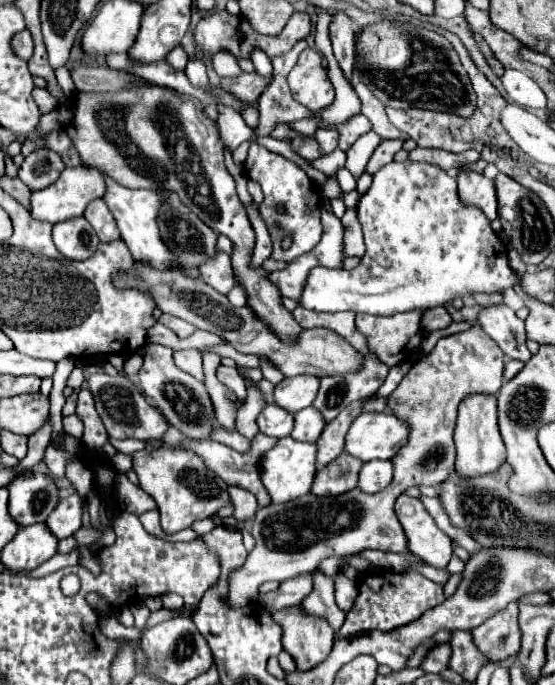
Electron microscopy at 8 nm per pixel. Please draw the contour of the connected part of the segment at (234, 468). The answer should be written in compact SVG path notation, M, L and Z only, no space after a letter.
M257 433L251 441L251 449L247 453L239 453L223 443L217 443L217 441L209 441L209 439L201 439L201 441L193 441L193 439L185 439L185 443L177 445L177 447L187 447L187 449L193 449L197 455L201 455L205 459L205 465L209 465L209 469L213 469L223 481L227 481L229 485L235 485L235 487L243 487L245 491L251 491L255 497L257 497L257 503L259 507L263 507L263 503L269 503L269 493L267 489L263 487L261 483L261 477L259 477L259 467L261 467L261 457L277 443L277 439L273 437L267 437L263 433Z

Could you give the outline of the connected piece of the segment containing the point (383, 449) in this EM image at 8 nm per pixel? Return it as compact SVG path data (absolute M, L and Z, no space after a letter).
M361 413L345 437L345 451L361 461L393 459L407 439L409 425L397 415Z

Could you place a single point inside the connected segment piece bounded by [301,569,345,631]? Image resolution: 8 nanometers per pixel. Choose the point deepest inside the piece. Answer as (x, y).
(320, 601)

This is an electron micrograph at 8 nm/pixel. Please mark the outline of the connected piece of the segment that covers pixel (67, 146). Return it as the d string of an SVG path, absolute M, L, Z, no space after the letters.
M51 131L51 133L45 135L45 139L47 139L47 149L57 151L63 157L63 161L65 161L67 167L83 165L81 159L77 157L77 153L73 153L73 143L69 143L65 131Z

